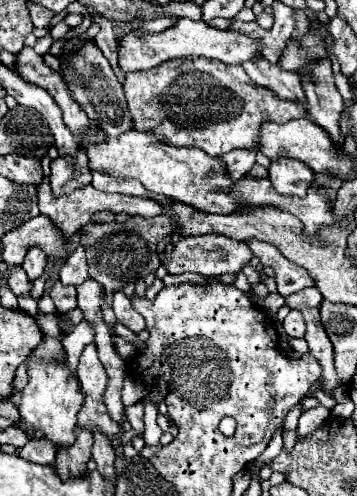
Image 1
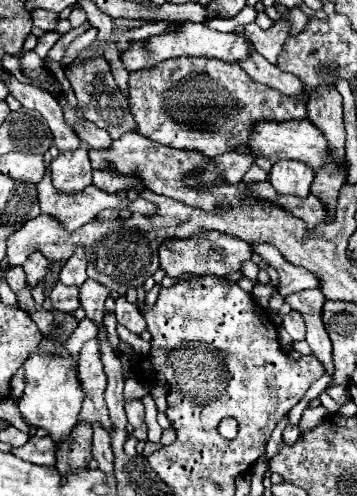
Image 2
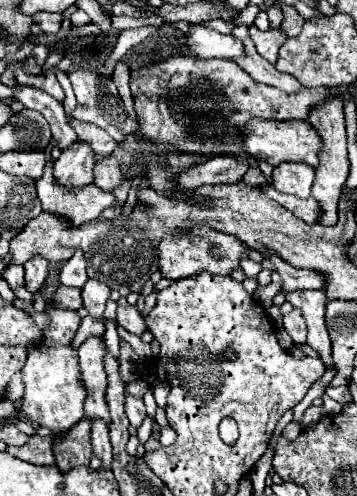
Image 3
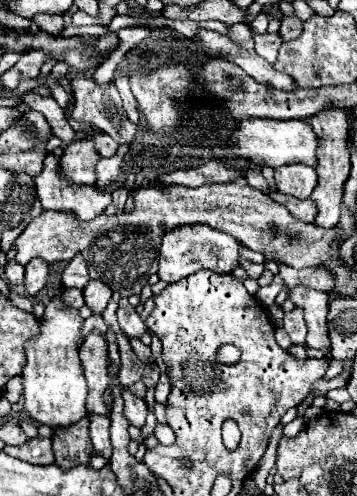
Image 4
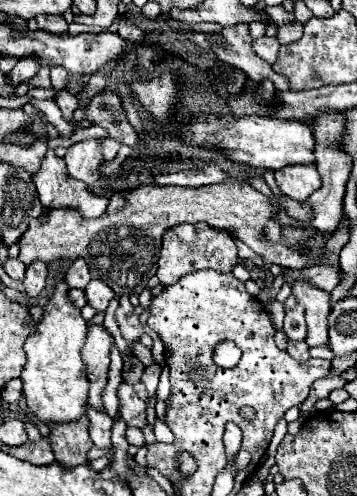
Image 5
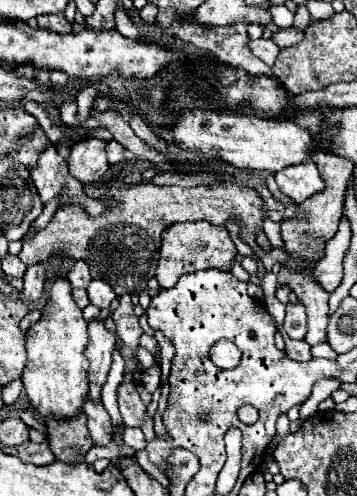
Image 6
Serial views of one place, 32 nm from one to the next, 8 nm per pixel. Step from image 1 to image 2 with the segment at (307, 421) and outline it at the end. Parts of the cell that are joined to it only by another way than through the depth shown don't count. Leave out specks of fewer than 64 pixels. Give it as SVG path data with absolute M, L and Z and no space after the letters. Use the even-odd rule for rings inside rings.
M316 406L316 408L306 408L304 414L302 414L302 420L298 424L300 428L300 434L306 434L310 430L314 430L324 418L328 416L328 410L324 406Z

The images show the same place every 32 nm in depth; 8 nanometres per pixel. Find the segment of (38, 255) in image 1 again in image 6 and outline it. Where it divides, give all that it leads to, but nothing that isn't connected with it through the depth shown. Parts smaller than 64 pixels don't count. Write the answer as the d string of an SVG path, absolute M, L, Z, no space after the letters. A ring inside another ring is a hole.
M32 264L28 266L26 274L24 274L24 298L26 300L38 300L42 290L44 290L44 280L46 280L46 270L44 264Z

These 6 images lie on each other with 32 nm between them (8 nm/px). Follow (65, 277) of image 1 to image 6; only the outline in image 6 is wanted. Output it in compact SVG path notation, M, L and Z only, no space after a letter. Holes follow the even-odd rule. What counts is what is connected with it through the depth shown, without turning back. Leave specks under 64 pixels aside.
M78 260L74 264L74 268L68 272L68 282L72 284L72 288L86 288L90 284L90 272L88 272L88 266L84 260Z

